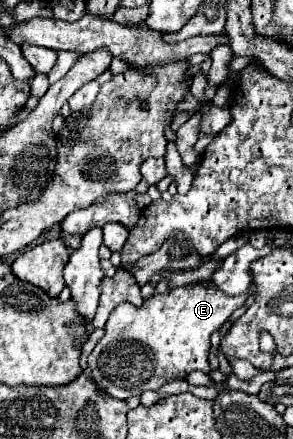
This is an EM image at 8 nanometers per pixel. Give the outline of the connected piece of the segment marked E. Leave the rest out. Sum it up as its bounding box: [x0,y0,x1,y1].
[88,281,250,399]

